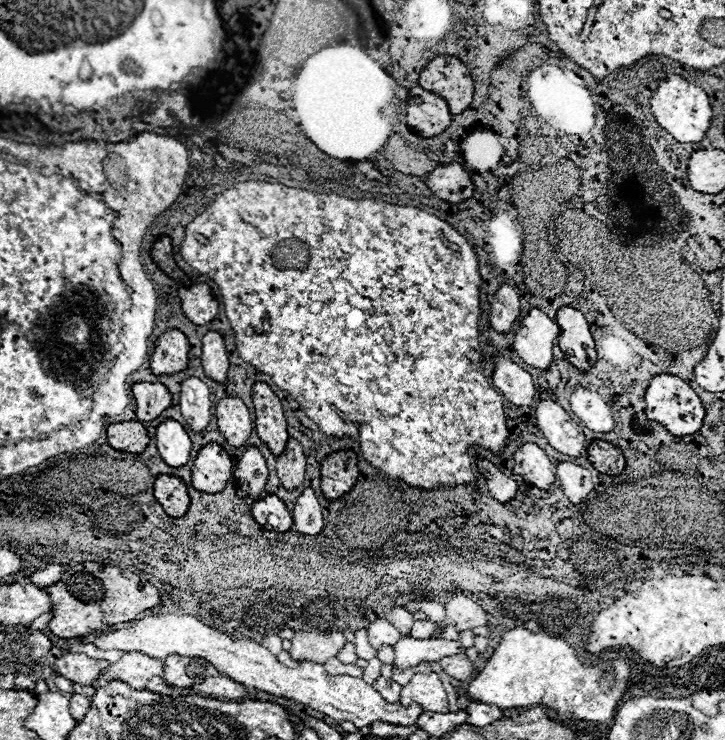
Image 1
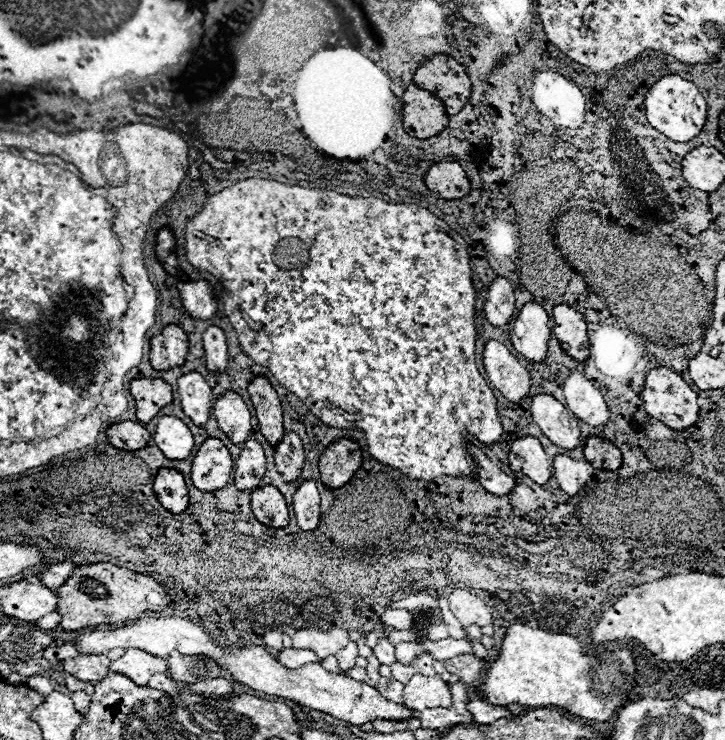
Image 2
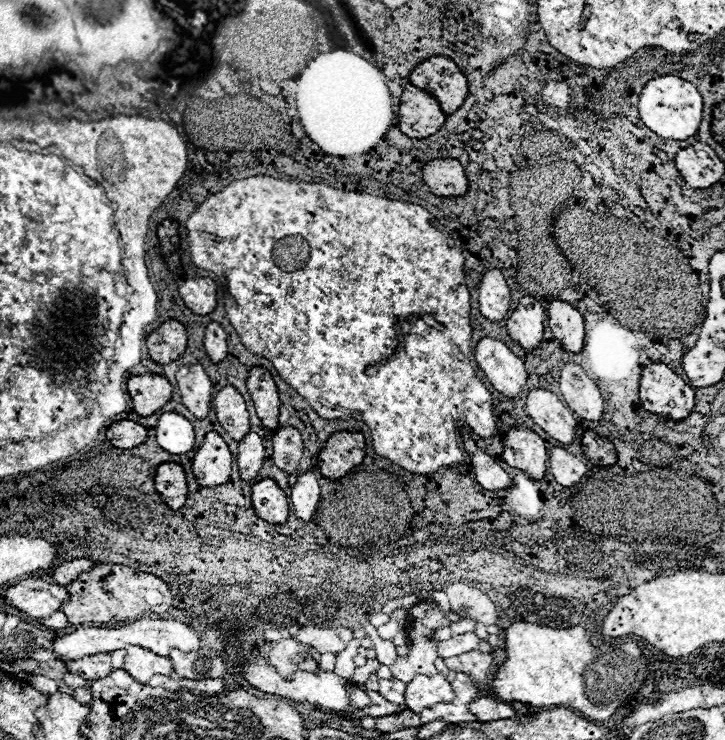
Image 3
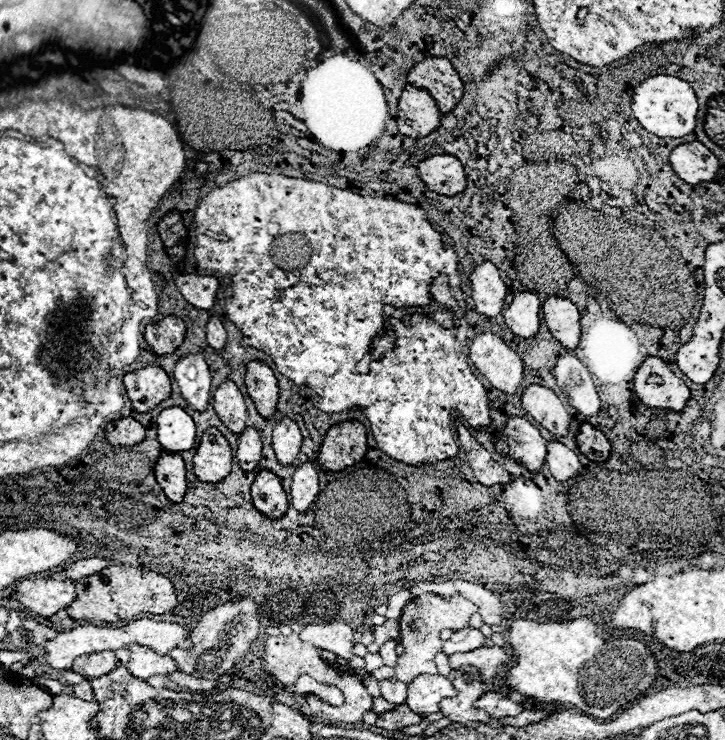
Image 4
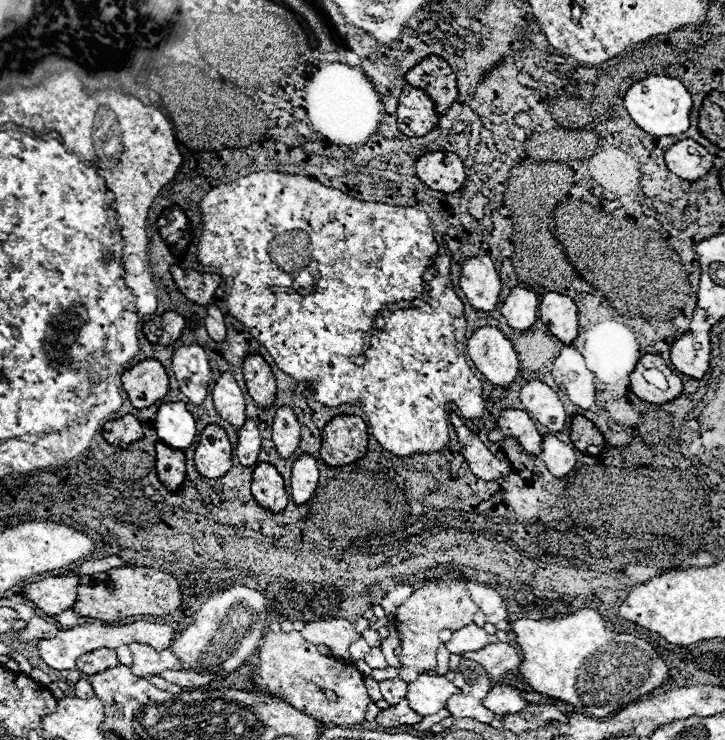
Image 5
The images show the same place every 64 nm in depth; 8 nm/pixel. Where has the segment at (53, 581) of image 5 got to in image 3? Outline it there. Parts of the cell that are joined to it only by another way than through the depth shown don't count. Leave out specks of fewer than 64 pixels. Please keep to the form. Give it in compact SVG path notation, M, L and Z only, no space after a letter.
M22 580L6 590L4 602L10 608L16 608L18 612L30 616L30 618L46 618L48 614L54 614L60 610L62 600L68 598L68 592L64 586L48 584L44 580Z

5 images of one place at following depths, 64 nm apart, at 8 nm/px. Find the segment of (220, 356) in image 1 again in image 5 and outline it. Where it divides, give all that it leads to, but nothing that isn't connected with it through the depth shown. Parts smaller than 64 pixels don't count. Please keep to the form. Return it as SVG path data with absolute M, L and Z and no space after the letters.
M212 304L208 306L208 314L206 314L206 330L208 330L208 336L214 340L214 342L224 342L226 340L226 324L224 324L224 316L222 312Z

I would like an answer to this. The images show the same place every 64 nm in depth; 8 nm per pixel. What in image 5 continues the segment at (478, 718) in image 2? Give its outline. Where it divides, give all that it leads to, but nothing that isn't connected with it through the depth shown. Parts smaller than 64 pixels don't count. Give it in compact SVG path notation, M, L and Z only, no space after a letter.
M500 684L496 686L484 700L482 706L492 710L494 714L516 714L526 708L526 700L522 698L522 690L514 688L510 684Z

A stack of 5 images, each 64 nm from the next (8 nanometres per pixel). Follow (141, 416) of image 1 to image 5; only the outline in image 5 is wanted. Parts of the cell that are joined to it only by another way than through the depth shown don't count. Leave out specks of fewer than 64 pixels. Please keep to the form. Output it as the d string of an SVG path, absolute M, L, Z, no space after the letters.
M144 360L126 370L122 384L134 408L148 408L168 394L168 376L158 360Z

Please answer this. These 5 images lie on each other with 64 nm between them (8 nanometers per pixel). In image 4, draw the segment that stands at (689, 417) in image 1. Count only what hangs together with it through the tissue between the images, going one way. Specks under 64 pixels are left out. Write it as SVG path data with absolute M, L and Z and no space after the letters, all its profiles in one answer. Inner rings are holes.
M650 356L636 372L636 394L648 408L680 412L688 404L690 388L668 368L664 360ZM652 374L658 374L662 378L662 384L648 382Z

